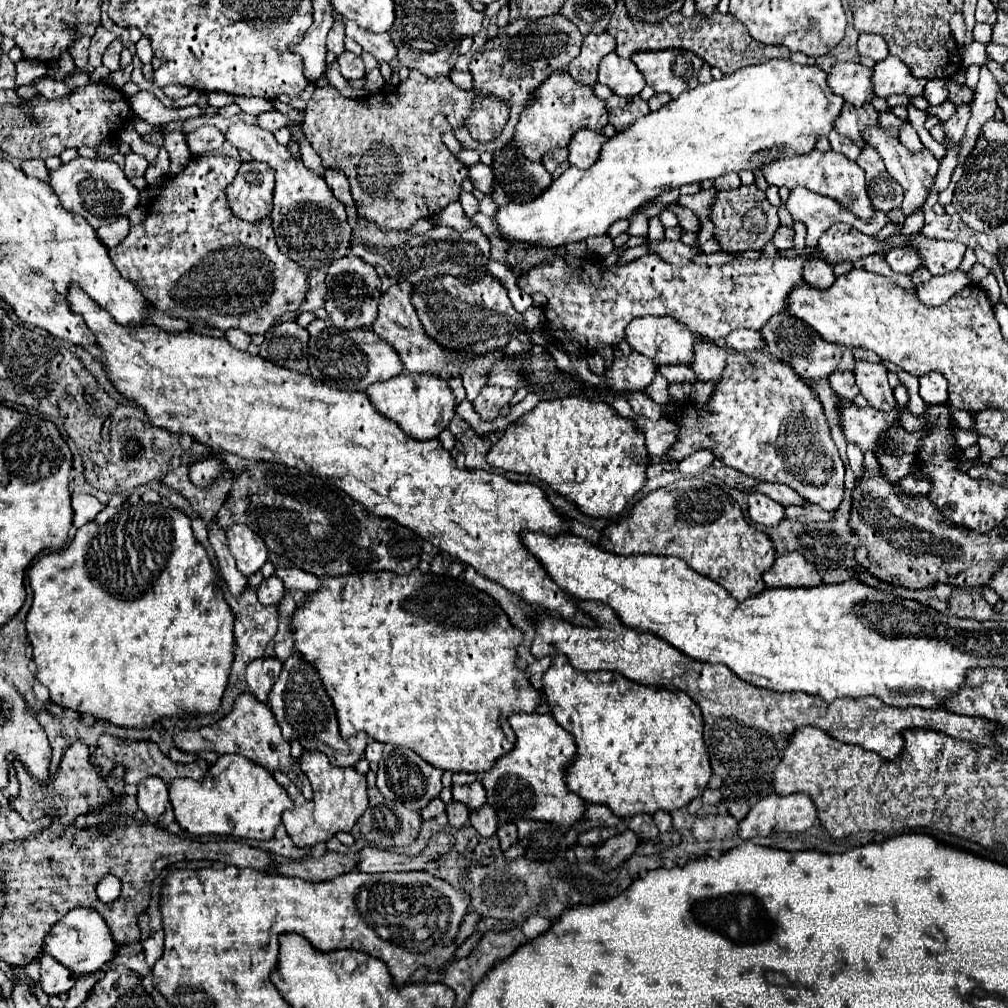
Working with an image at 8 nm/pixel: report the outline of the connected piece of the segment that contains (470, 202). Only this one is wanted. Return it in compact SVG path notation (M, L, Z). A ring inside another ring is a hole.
M462 191L459 197L459 202L468 217L472 217L479 211L479 201L475 198L472 192Z

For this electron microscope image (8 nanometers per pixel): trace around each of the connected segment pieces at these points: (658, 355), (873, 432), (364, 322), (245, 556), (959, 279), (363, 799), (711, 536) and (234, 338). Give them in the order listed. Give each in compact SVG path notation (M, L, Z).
M639 317L627 325L625 341L633 351L649 357L655 365L675 365L675 363L689 365L693 359L693 345L697 337L693 337L693 333L689 333L685 325L677 323L671 317Z
M841 401L839 405L839 415L841 415L841 427L847 437L847 441L857 443L863 453L865 451L875 451L877 445L885 439L883 433L899 421L899 415L895 411L891 413L881 413L873 407L857 407L853 403Z
M355 255L341 257L333 261L333 265L327 269L325 283L327 283L325 309L335 327L341 327L341 329L371 327L373 319L377 317L377 301L381 297L381 279L371 265L367 265Z
M233 525L227 531L229 551L237 561L237 569L249 577L267 561L267 545L247 525Z
M957 269L951 273L939 275L939 277L931 277L931 281L927 281L923 285L917 285L915 295L925 305L943 305L947 299L951 299L955 293L969 287L971 283L973 281L967 277L967 273Z
M303 753L301 771L311 781L315 791L313 801L303 801L297 809L283 813L283 825L287 827L289 837L297 847L313 847L317 843L329 841L337 831L351 831L357 819L367 809L367 783L365 777L359 775L355 769L339 769L329 763L329 759L321 753Z
M667 485L645 495L641 501L633 505L629 517L603 529L599 547L617 555L653 553L653 555L679 557L687 561L687 565L693 571L721 583L723 589L727 589L737 601L745 601L747 597L761 593L765 585L767 587L821 585L817 569L809 561L805 561L801 553L787 553L775 559L771 539L765 537L763 531L753 529L743 519L737 501L733 501L729 495L717 495L711 491L697 491L697 489L679 491L673 485Z
M229 329L229 331L225 331L225 337L227 337L227 341L229 341L233 347L237 347L237 349L247 349L249 343L251 343L251 337L249 337L245 331L239 331L239 329Z

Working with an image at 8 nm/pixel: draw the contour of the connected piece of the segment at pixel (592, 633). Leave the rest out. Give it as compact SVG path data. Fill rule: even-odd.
M577 601L577 607L585 613L589 613L589 617L593 617L593 621L597 621L597 625L593 627L581 627L581 625L571 625L569 621L557 619L545 611L541 611L541 617L533 617L533 625L537 629L535 639L531 643L531 653L541 659L545 655L555 657L555 655L565 655L569 657L569 663L577 669L577 671L613 671L613 673L621 673L623 677L629 677L631 681L637 681L639 685L653 685L653 687L673 687L679 689L683 693L687 693L701 709L703 713L703 721L705 721L705 731L703 731L703 741L711 759L711 769L715 775L719 775L723 779L723 803L727 807L727 811L737 819L745 819L747 815L747 807L753 807L759 799L767 797L773 793L773 773L777 763L781 761L781 755L789 743L789 737L793 735L795 729L811 725L811 727L819 727L823 729L829 737L849 743L849 745L859 745L867 751L873 751L877 755L881 755L883 759L891 761L901 753L903 747L903 731L907 729L933 729L933 731L941 731L953 739L961 739L961 741L971 741L977 745L987 745L987 747L997 747L995 743L995 731L993 731L993 723L989 725L989 721L985 719L977 719L977 717L965 717L965 715L957 715L957 713L949 713L945 709L921 709L921 707L889 707L885 703L881 703L881 699L877 697L861 697L861 699L851 699L851 697L843 697L837 699L833 703L825 703L819 697L811 697L807 693L773 693L761 687L753 687L745 681L741 681L737 675L731 673L729 667L725 665L711 665L711 663L701 663L695 659L689 659L685 655L681 655L681 651L677 651L675 647L671 647L667 641L659 639L657 635L651 633L637 633L633 629L627 629L619 617L615 615L613 609L609 609L607 605L601 605L599 601Z

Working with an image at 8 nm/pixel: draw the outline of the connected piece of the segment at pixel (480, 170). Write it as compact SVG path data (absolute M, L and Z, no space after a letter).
M477 163L473 167L467 167L469 169L469 181L473 183L475 189L483 191L485 195L489 195L491 187L493 187L493 179L489 179L489 167L483 165L483 163Z

